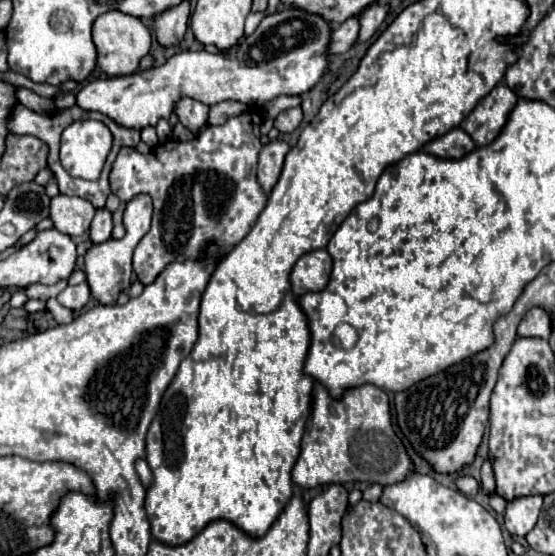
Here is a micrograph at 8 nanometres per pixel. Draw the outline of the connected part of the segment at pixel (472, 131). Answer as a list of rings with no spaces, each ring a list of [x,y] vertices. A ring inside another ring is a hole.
[[[498,84],[484,100],[480,100],[480,104],[460,124],[460,128],[466,130],[470,138],[474,138],[476,146],[486,146],[506,124],[504,118],[508,118],[516,100],[518,96],[506,84]]]

